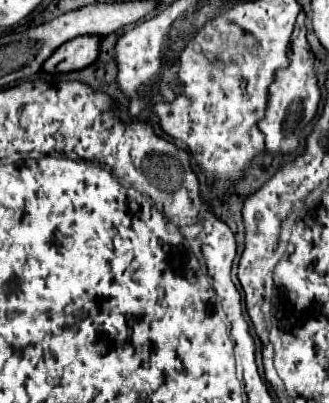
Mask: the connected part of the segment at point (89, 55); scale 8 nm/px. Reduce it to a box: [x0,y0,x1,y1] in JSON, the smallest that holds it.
[44,35,102,75]

